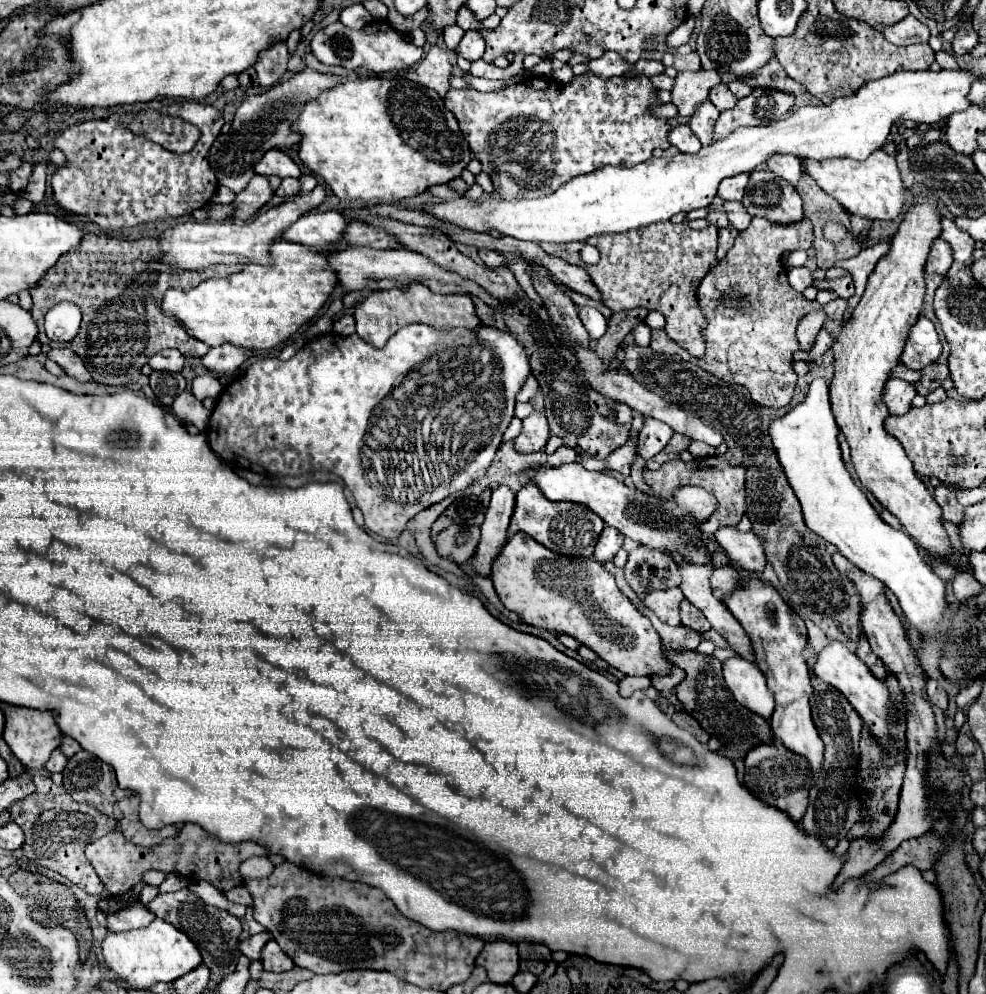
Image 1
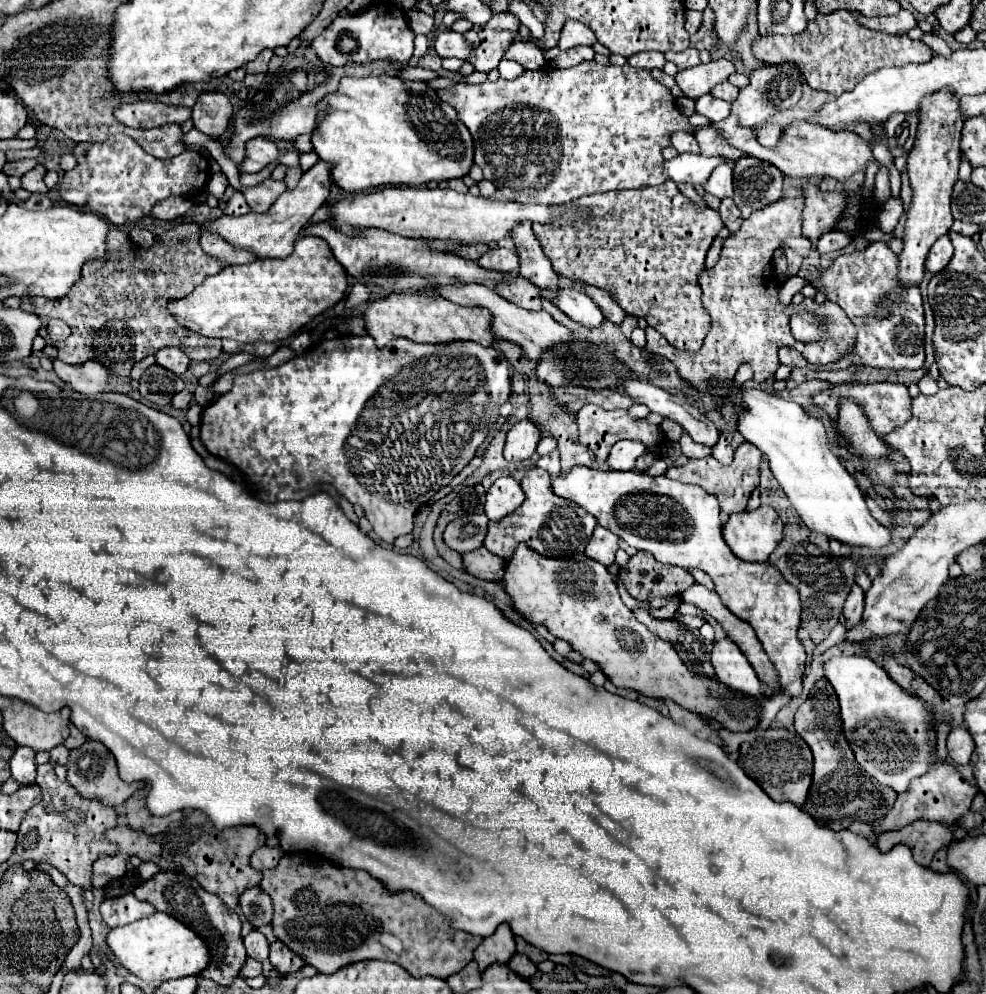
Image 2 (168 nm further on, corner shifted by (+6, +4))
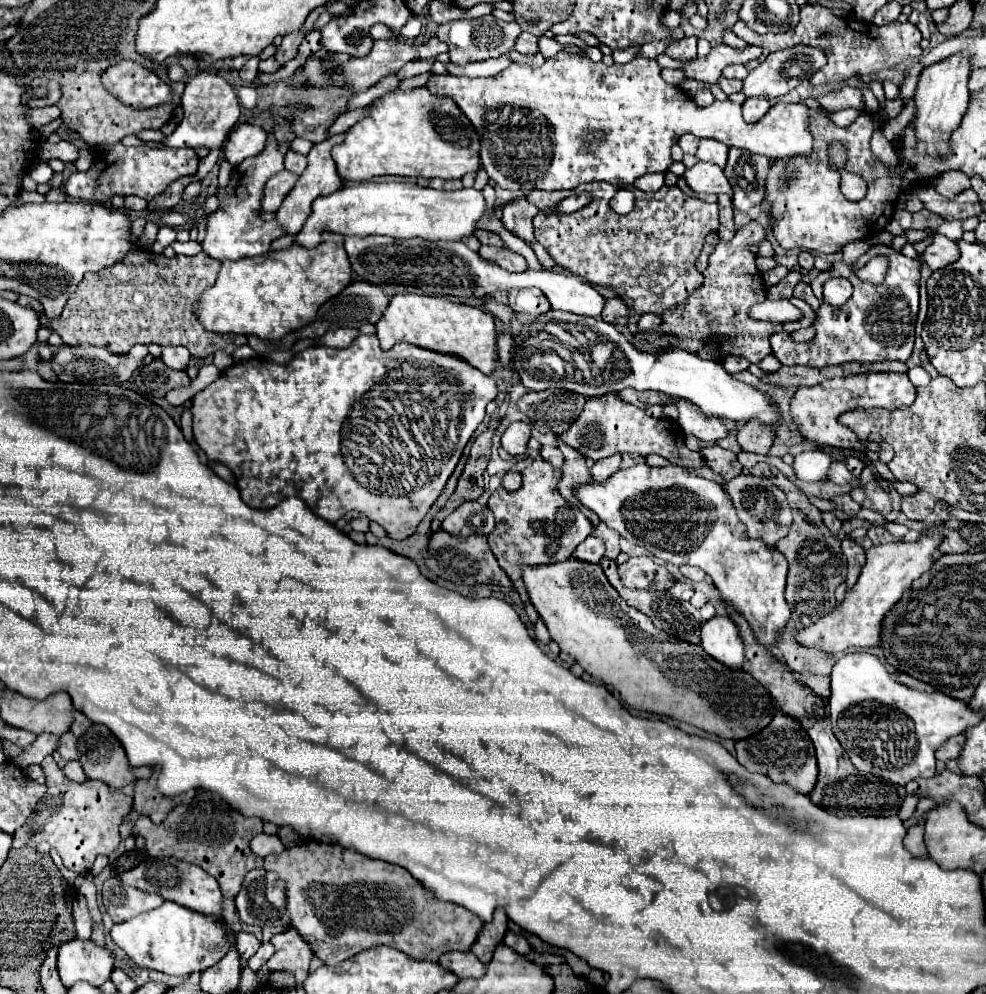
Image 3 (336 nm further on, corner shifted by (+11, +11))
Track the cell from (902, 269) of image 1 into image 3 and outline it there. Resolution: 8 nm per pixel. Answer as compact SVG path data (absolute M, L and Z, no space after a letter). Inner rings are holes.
M952 55L940 63L926 67L920 75L916 87L916 113L914 113L914 135L916 135L916 151L918 155L932 155L932 157L946 157L950 155L950 135L960 125L966 109L968 109L968 55Z

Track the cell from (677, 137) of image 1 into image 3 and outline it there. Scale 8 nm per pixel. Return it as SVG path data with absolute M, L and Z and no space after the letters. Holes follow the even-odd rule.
M686 133L686 135L682 135L680 139L678 139L678 145L682 147L682 151L684 153L696 153L696 147L698 147L698 137L694 137L694 135L690 135L690 133Z

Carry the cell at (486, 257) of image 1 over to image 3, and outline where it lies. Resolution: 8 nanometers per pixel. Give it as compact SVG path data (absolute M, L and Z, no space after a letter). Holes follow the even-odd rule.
M482 245L480 251L478 251L486 261L490 263L496 263L498 267L506 269L506 271L514 271L514 273L520 273L520 271L526 271L528 265L526 265L526 259L506 247L494 247L494 245Z

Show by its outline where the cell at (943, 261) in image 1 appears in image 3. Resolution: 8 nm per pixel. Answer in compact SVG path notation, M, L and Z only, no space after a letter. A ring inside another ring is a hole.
M934 233L932 243L922 253L922 259L932 271L936 271L936 269L942 269L942 267L954 263L958 259L958 255L960 255L958 245L952 239L948 239L940 233Z

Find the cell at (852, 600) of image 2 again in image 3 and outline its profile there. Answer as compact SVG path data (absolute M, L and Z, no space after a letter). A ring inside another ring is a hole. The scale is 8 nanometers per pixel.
M844 539L842 541L842 553L846 555L846 559L848 559L848 577L846 577L846 587L848 587L848 591L854 587L854 583L856 583L856 579L858 579L858 575L860 575L860 569L862 569L862 565L864 565L864 549L858 545L858 543L854 543L852 539Z

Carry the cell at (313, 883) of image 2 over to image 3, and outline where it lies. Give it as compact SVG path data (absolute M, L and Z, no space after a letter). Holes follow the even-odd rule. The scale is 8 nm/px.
M304 841L300 845L284 849L280 855L268 855L264 859L264 869L274 871L278 879L284 881L290 927L306 939L314 955L324 965L338 965L344 959L350 959L352 955L378 945L394 947L416 961L436 963L440 955L448 951L470 951L482 929L482 921L468 909L432 899L432 893L428 893L406 869L370 859L350 849Z

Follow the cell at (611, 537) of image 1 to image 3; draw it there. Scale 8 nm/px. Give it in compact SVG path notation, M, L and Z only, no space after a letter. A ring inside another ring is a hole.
M588 535L588 537L576 547L576 551L572 553L572 557L582 559L582 561L588 561L588 563L600 563L600 559L604 557L604 551L606 551L604 541L602 541L598 535Z

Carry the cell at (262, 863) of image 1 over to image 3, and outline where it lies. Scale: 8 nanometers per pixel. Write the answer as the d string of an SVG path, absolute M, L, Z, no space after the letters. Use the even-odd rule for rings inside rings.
M260 833L256 835L252 841L250 841L250 849L252 853L256 853L258 857L268 857L272 853L280 853L284 849L282 841L276 837L276 835L266 835L266 833Z

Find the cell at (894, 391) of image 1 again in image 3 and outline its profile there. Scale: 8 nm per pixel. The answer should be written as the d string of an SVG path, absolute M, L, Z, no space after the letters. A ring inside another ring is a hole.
M868 373L868 375L852 375L842 379L830 379L814 387L800 387L794 393L790 411L800 429L800 433L820 445L830 445L838 449L860 449L858 437L848 427L838 427L838 417L852 409L868 409L868 407L908 407L914 403L916 389L910 383L906 373Z

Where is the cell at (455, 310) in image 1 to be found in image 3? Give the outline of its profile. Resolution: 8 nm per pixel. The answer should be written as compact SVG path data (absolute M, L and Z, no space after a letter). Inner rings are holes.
M398 293L390 297L390 303L382 313L382 319L376 323L376 335L384 351L388 351L394 343L404 341L424 349L458 355L466 359L470 365L478 367L480 371L494 373L494 357L496 357L494 317L478 307L454 303L434 295Z

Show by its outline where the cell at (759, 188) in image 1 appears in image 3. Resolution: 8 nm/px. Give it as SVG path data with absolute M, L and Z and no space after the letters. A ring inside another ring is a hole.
M730 149L724 173L732 185L732 201L738 211L748 211L764 201L768 171L770 161L766 157L742 149Z

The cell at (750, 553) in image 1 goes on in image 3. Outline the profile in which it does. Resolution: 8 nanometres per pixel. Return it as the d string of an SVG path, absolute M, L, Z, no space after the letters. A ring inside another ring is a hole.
M742 473L736 479L732 479L728 485L724 485L726 493L730 495L738 519L742 519L746 531L744 535L750 539L762 539L766 545L774 547L782 537L788 535L790 525L792 525L792 513L790 513L790 505L786 501L786 495L772 485L768 479L764 477L756 477L752 473Z

